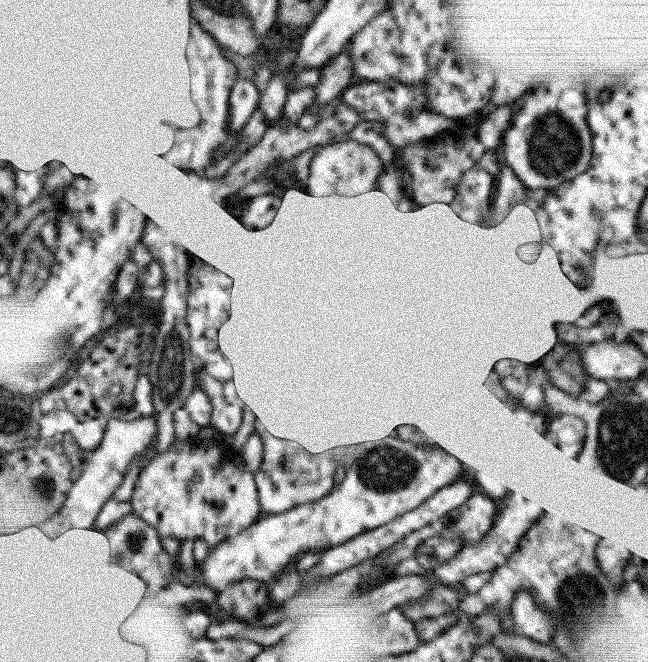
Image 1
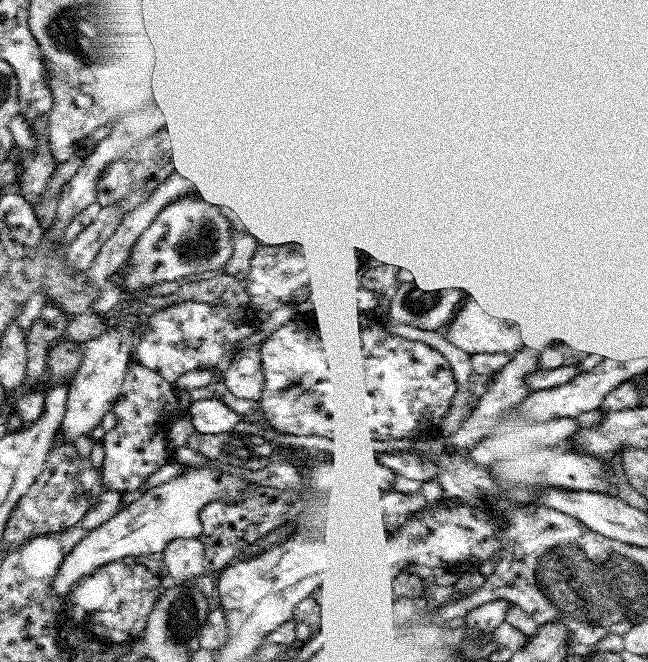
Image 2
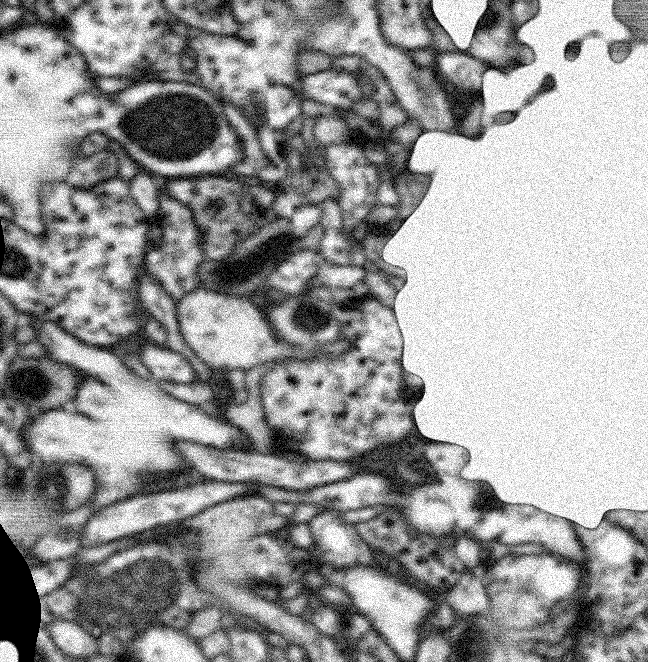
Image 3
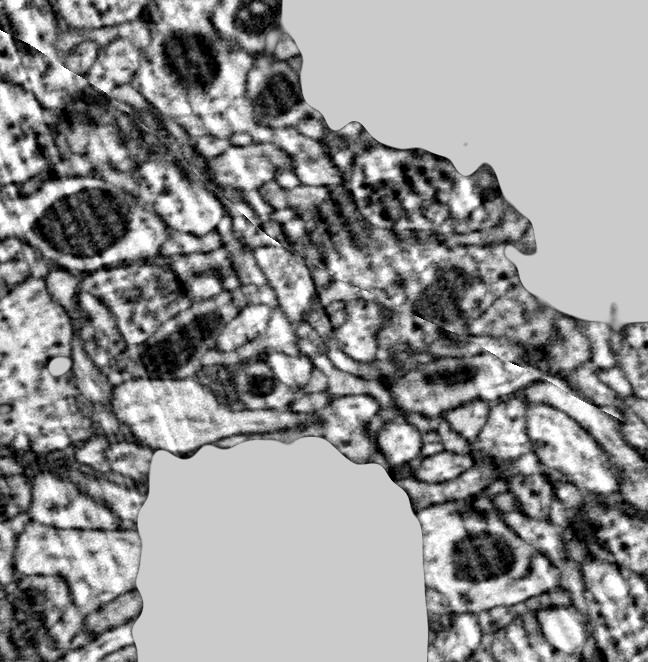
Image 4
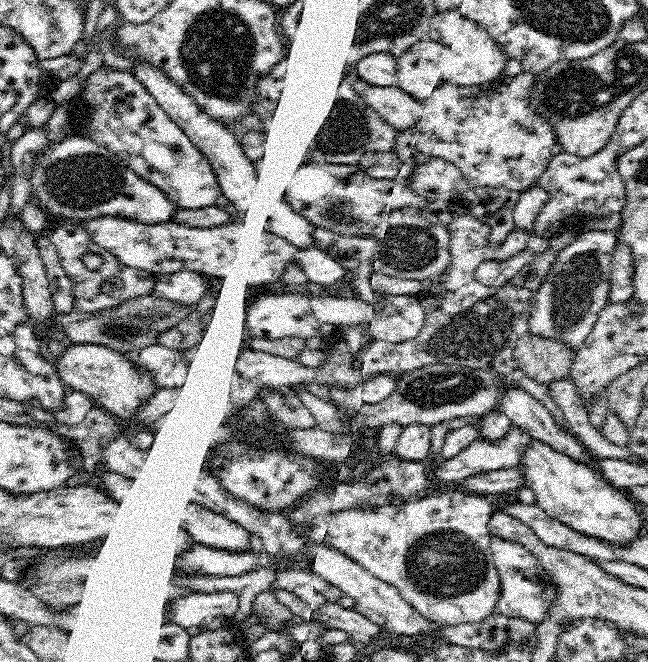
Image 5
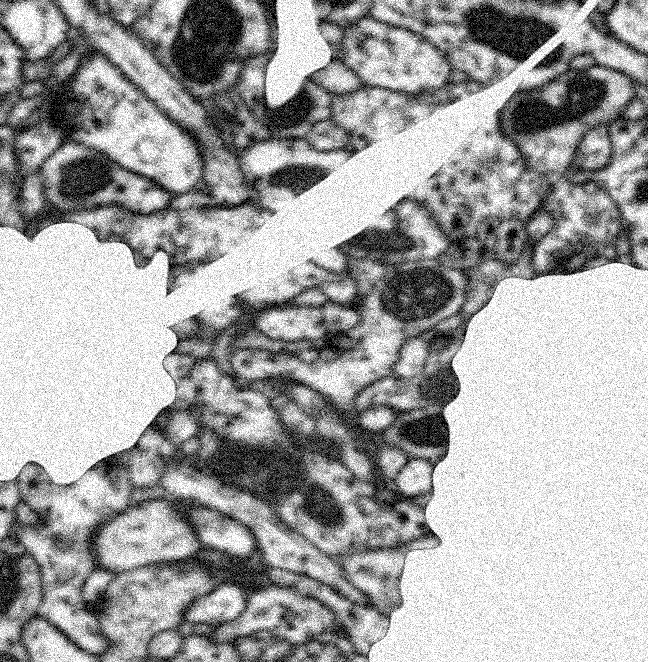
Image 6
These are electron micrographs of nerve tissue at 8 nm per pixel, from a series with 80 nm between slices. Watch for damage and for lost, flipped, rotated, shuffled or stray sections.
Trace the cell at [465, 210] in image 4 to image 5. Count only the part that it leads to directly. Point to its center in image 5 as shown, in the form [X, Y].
[532, 201]

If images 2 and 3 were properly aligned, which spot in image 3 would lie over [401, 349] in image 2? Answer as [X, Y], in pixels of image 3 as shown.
[316, 364]

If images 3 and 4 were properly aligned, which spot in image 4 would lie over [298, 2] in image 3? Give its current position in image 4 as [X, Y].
[175, 93]

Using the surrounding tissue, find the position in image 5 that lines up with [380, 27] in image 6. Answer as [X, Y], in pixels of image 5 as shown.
[436, 54]

